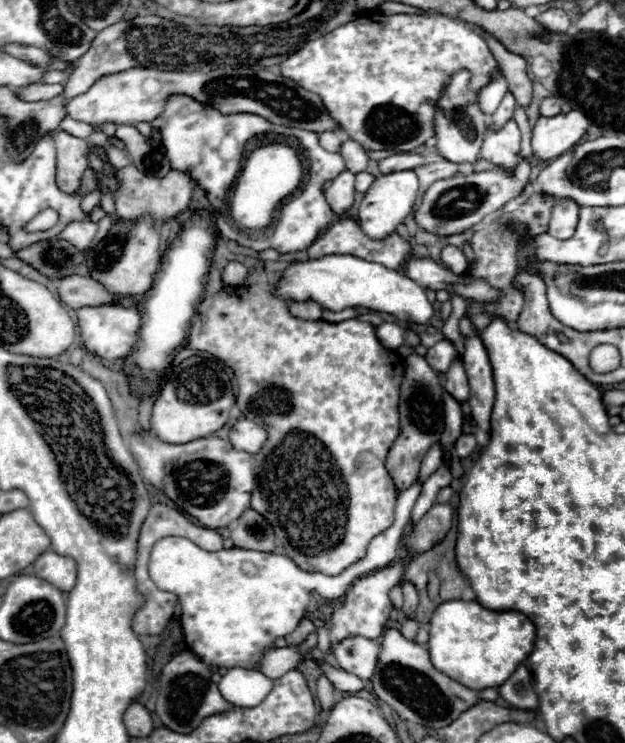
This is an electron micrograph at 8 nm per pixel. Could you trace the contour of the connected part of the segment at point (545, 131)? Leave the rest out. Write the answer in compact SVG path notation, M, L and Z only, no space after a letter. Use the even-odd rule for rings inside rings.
M580 110L558 114L552 118L540 116L532 128L534 160L554 160L578 144L588 130L588 118Z

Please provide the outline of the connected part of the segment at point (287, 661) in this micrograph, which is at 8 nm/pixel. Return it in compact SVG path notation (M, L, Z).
M288 646L288 648L272 648L272 650L268 650L264 654L260 672L274 680L274 678L284 676L288 670L296 668L306 658L312 658L312 656L308 652L304 652L304 650L300 650L300 648L294 648L294 646Z

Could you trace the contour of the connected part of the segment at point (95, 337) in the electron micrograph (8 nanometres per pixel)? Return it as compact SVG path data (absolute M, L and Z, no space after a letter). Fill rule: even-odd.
M98 306L98 308L80 308L78 310L78 328L84 342L84 348L92 354L100 356L102 360L116 360L126 358L136 340L140 330L140 312L136 308L124 306Z

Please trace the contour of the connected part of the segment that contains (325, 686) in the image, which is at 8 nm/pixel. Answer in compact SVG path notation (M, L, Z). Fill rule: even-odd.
M320 676L316 690L318 690L318 700L320 700L320 704L322 704L322 710L328 712L328 710L334 706L334 700L332 700L332 690L334 690L334 686L330 684L330 680L328 680L326 676Z

